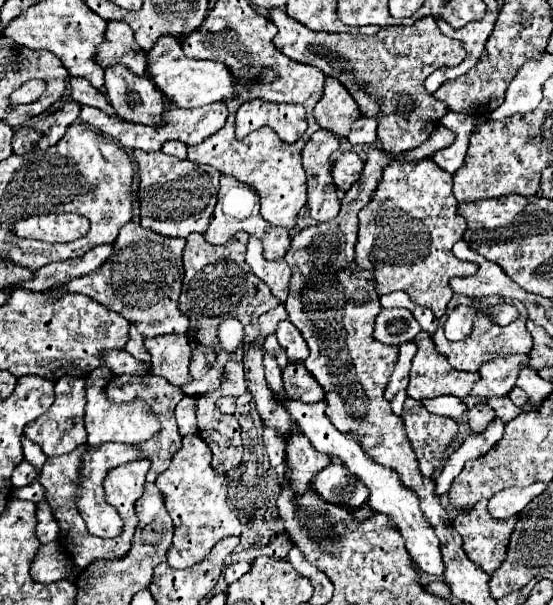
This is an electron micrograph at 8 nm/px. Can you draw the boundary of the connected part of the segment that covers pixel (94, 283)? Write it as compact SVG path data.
M128 223L120 229L116 247L100 269L84 277L76 277L62 289L54 289L48 293L52 297L60 297L64 293L88 295L94 301L100 301L104 307L136 323L138 331L146 339L166 333L186 333L188 317L178 309L178 295L184 277L184 243L184 239L168 239L150 229L142 229L138 223Z

